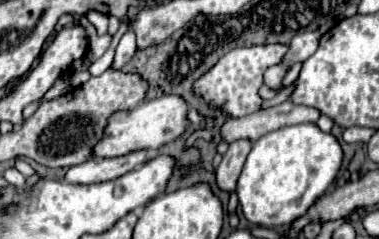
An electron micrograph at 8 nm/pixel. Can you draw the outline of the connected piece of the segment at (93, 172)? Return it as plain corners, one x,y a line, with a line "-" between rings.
135,150
131,154
119,156
119,158
91,158
83,164
71,166
65,174
65,180
69,184
99,184
115,180
135,168
139,168
145,162
147,150

